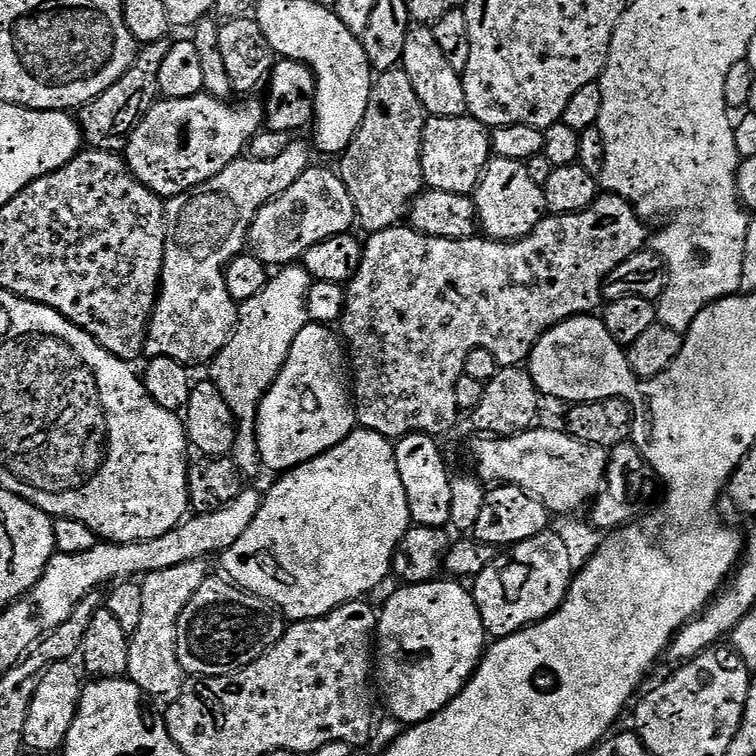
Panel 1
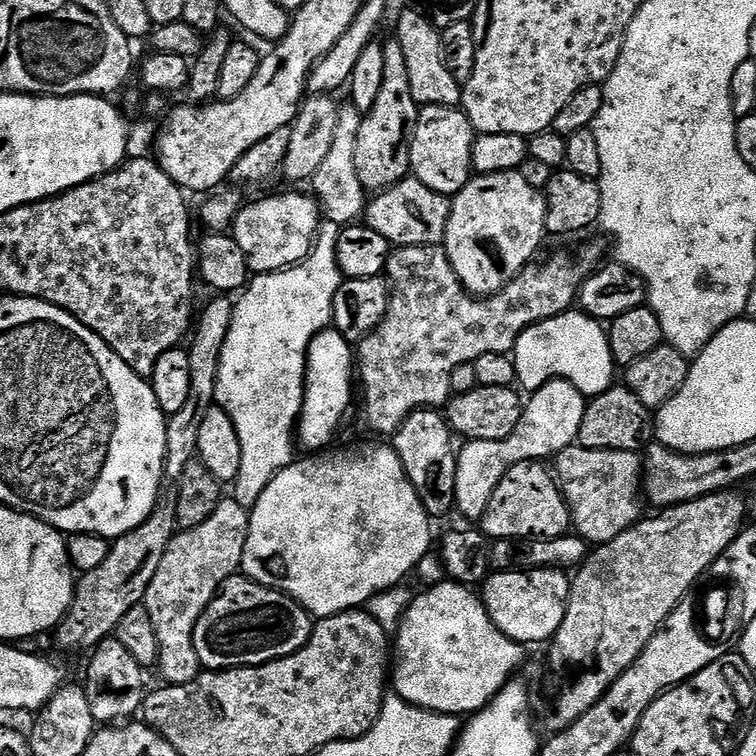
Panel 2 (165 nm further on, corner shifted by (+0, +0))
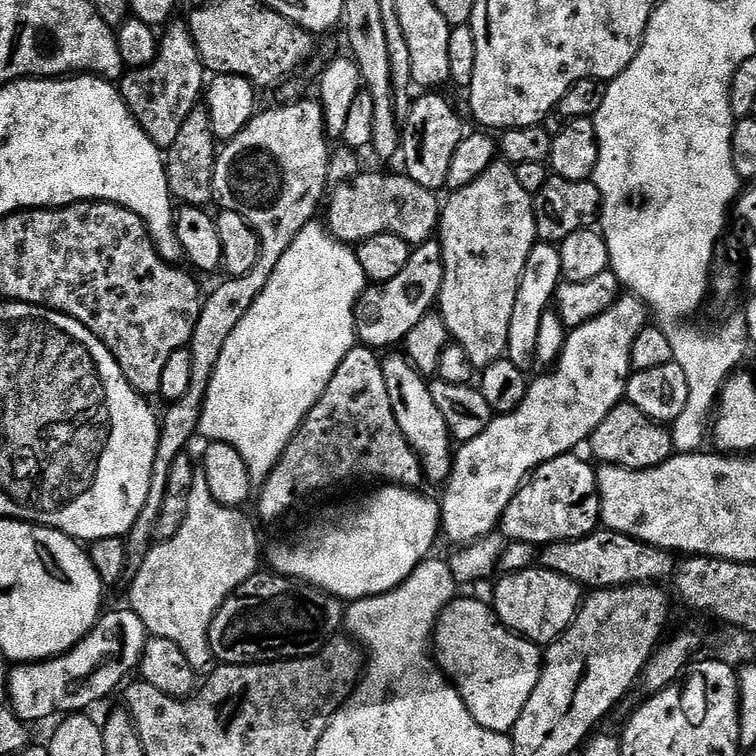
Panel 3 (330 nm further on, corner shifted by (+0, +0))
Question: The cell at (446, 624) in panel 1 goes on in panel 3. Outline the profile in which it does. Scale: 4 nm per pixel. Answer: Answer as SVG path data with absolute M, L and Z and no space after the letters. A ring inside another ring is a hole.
M457 598L436 621L434 655L441 672L455 684L470 714L486 730L511 733L534 686L538 686L542 652L532 641L504 627L500 617L480 600Z

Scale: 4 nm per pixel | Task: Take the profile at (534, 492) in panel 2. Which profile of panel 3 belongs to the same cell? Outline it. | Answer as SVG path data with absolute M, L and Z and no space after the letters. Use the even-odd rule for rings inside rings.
M580 454L559 456L529 475L506 506L499 527L509 541L521 540L533 546L577 540L597 531L600 519L600 491L596 468Z

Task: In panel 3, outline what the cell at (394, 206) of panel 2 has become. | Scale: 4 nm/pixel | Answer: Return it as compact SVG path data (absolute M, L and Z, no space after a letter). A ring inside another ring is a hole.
M364 170L344 183L335 185L326 204L326 227L336 239L349 246L387 232L402 237L407 244L413 246L425 244L438 232L442 204L436 199L437 193L418 186L418 182L406 175L383 176L380 172Z

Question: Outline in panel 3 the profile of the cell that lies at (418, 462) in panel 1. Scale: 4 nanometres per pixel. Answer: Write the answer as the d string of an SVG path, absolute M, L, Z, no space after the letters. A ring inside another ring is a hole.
M388 354L383 357L382 363L384 366L384 377L386 378L386 391L390 394L390 406L394 406L394 418L398 418L398 426L402 430L402 434L406 434L406 442L410 442L412 449L416 451L417 456L420 457L420 465L424 471L425 481L430 485L437 484L437 486L443 486L448 482L448 475L452 472L452 461L454 459L454 441L452 436L448 433L448 427L446 422L442 418L442 413L438 411L438 405L435 404L434 398L430 398L430 390L428 389L429 381L426 377L418 371L417 368L412 366L412 361L408 359L407 355L399 354L400 356L392 356L396 354Z

